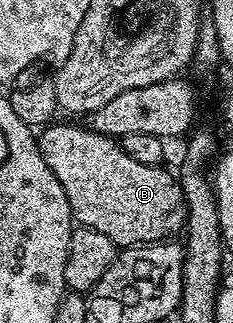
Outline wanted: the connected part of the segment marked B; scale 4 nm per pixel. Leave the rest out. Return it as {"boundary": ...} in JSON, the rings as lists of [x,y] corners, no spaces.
{"boundary":[[[57,120],[40,131],[37,143],[43,160],[47,160],[47,168],[55,172],[59,184],[63,184],[63,192],[67,192],[74,219],[84,229],[103,232],[114,246],[128,248],[134,244],[169,240],[176,235],[173,233],[177,229],[180,231],[186,225],[185,198],[180,181],[173,179],[164,165],[139,164],[139,160],[121,149],[118,139],[109,138],[83,124],[72,126],[69,122]]]}

